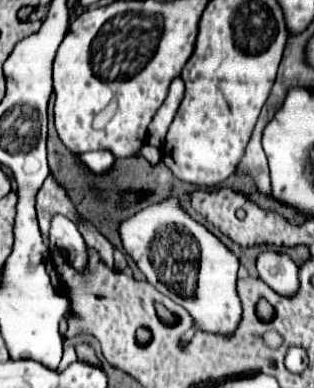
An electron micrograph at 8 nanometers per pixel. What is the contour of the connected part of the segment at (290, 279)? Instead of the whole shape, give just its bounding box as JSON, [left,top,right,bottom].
[258,251,298,297]

